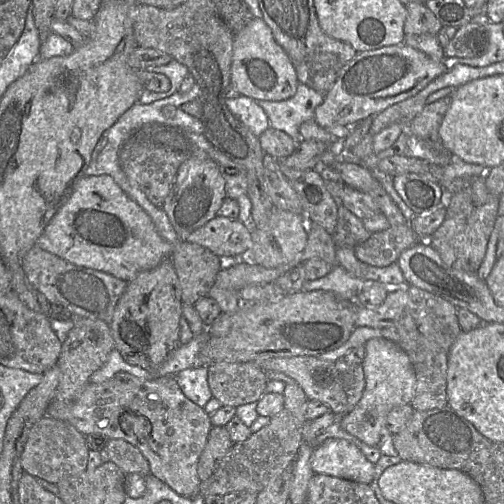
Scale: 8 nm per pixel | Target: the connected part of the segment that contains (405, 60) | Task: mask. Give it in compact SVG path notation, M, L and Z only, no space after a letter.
M404 43L357 52L340 70L332 88L315 109L314 120L322 128L355 125L368 116L415 95L449 66L449 59L434 61Z

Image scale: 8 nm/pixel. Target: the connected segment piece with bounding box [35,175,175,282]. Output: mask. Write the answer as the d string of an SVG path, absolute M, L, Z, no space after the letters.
M110 175L84 176L79 179L69 199L46 225L35 245L72 264L102 271L126 282L171 257L175 246L160 236L150 216Z

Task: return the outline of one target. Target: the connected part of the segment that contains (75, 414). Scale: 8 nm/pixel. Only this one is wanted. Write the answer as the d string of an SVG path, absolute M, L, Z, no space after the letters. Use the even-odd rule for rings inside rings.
M120 371L102 383L88 383L73 401L53 399L45 416L68 422L83 435L100 434L108 439L122 439L132 444L149 462L150 474L177 494L187 498L200 494L201 481L197 466L212 424L205 409L184 395L175 376L142 379ZM127 411L143 415L151 422L149 437L140 439L122 430L120 416Z

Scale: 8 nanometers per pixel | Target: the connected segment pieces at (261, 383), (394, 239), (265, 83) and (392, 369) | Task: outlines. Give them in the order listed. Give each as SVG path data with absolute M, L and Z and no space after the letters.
M222 361L208 366L212 396L224 406L237 408L258 402L267 382L267 372L256 362Z
M410 224L390 225L385 230L372 233L366 241L357 245L355 255L360 261L371 266L388 266L396 263L404 250L421 240Z
M253 17L234 35L230 81L240 95L254 100L281 101L295 94L299 82L295 68L262 17Z
M382 337L373 338L364 344L364 349L361 366L365 388L354 409L342 419L341 428L367 446L377 447L387 414L395 407L410 404L414 397L416 377L408 356L396 344Z

